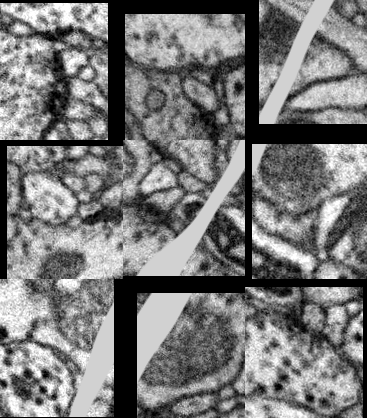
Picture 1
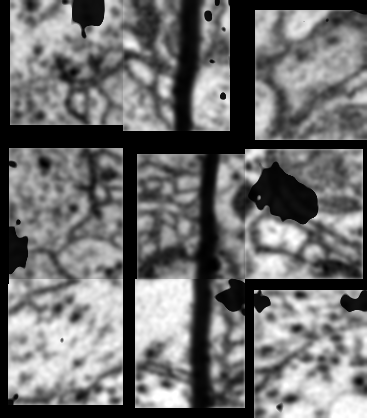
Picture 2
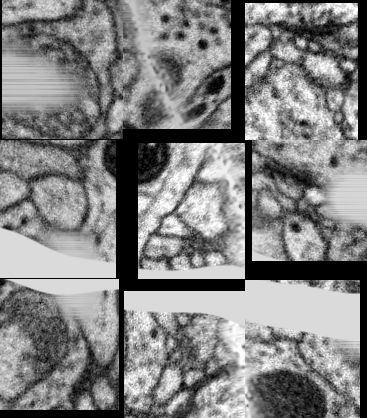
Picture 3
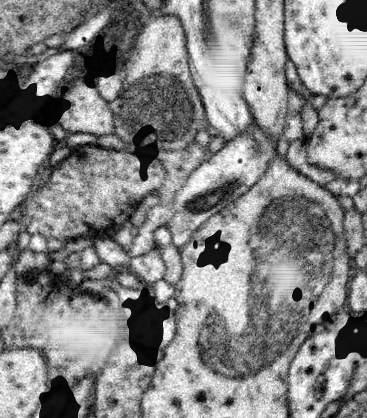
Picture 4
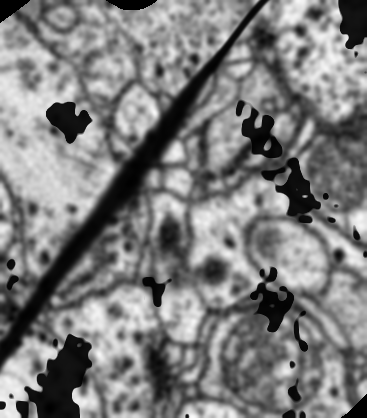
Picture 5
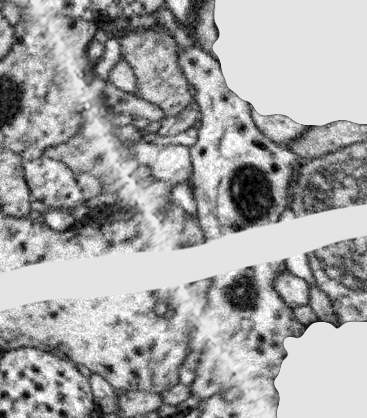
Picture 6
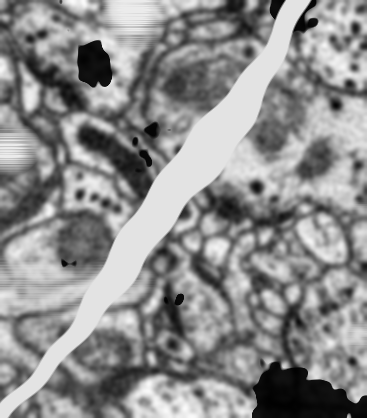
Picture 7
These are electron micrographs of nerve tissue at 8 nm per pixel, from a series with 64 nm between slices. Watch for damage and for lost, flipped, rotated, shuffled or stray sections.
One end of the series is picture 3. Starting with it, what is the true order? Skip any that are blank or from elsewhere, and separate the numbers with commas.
3, 6, 2, 5, 7, 1, 4

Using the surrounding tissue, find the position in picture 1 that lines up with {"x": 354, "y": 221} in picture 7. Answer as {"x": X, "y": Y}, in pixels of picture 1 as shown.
{"x": 17, "y": 214}

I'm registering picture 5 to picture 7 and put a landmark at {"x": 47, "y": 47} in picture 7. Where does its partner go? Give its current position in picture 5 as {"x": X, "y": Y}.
{"x": 136, "y": 387}

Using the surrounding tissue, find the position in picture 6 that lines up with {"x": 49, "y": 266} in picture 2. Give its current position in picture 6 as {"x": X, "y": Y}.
{"x": 18, "y": 172}

